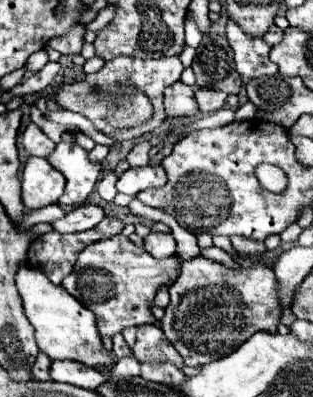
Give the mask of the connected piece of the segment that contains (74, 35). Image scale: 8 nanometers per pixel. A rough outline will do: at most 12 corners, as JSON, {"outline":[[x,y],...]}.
{"outline":[[75,26],[53,38],[51,48],[65,56],[79,54],[85,28]]}

